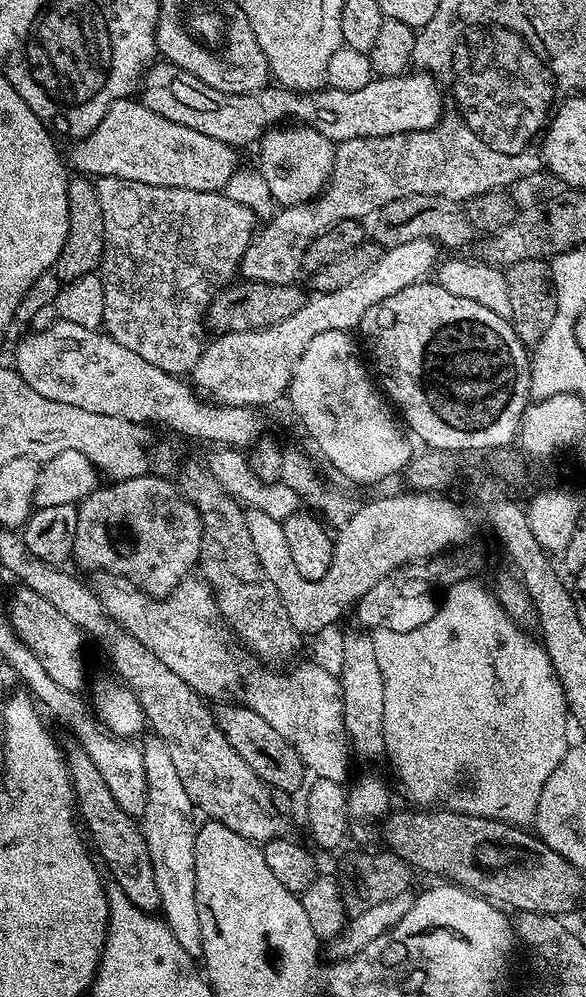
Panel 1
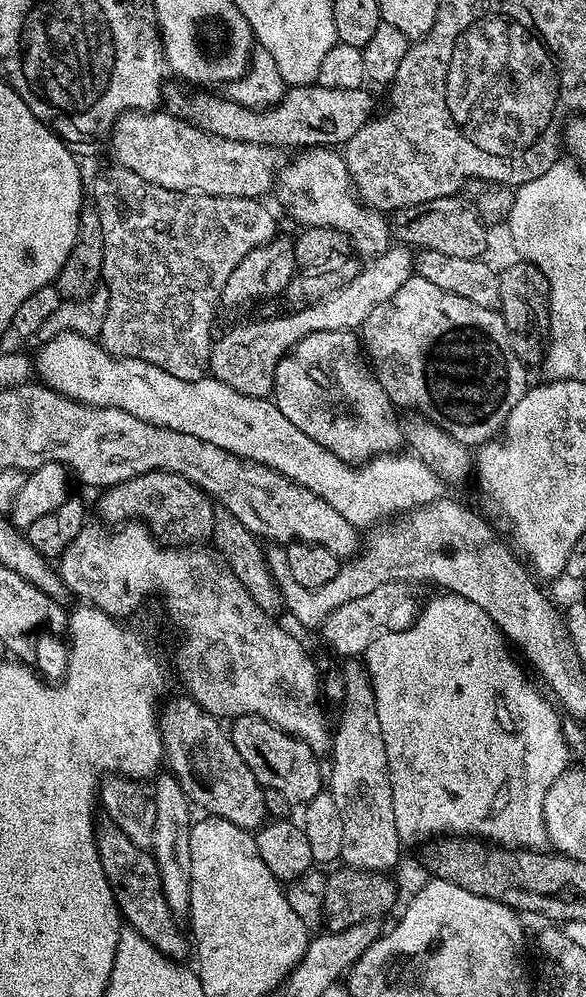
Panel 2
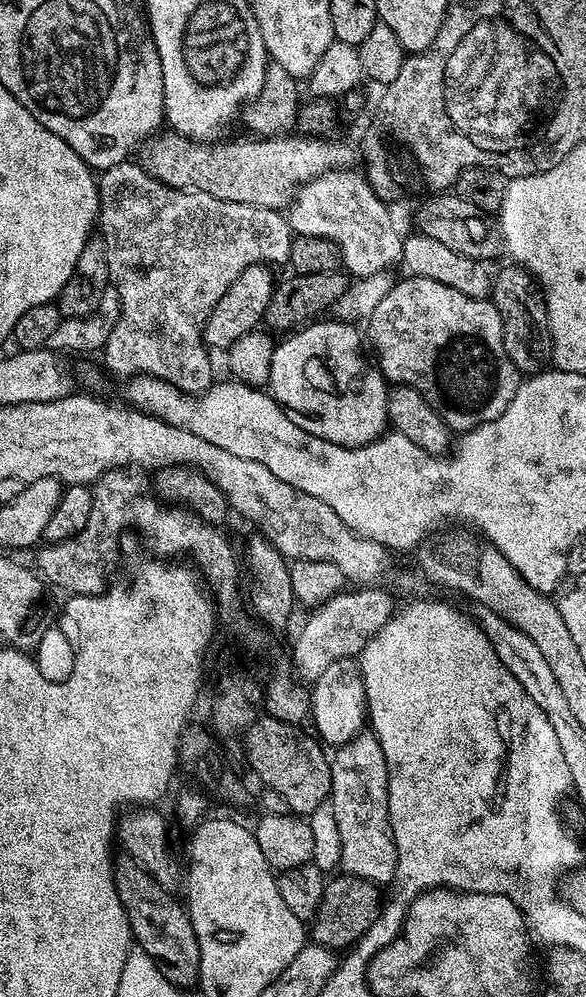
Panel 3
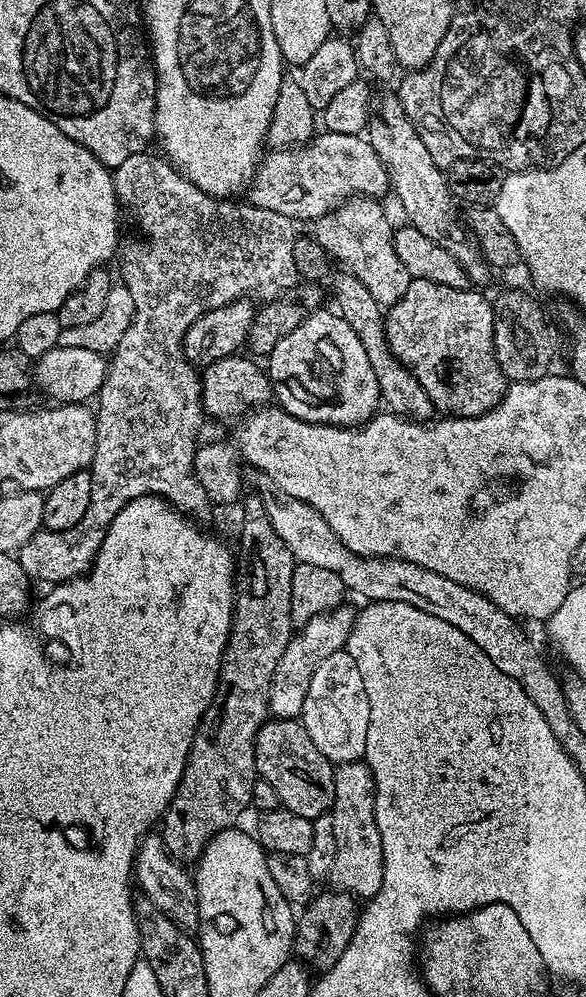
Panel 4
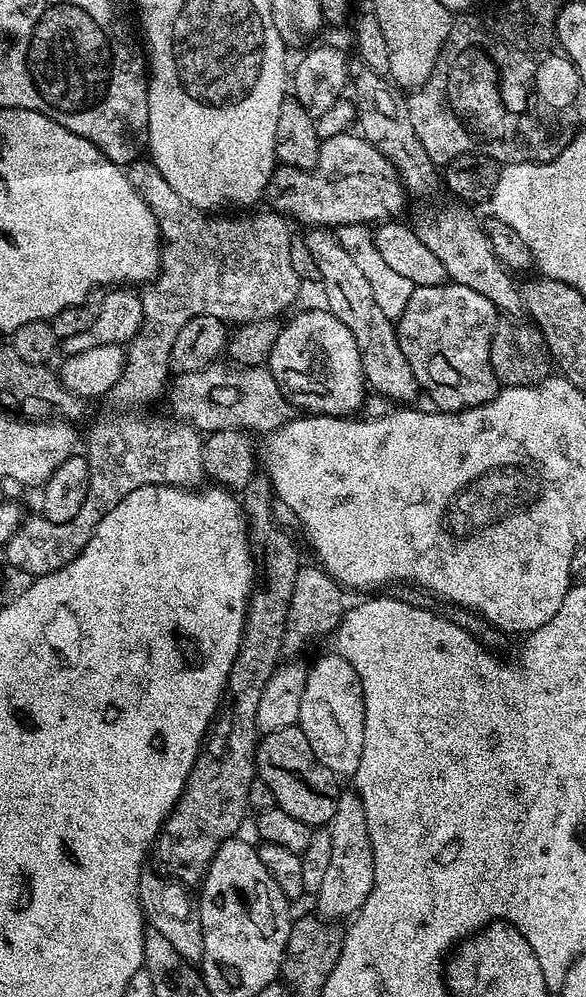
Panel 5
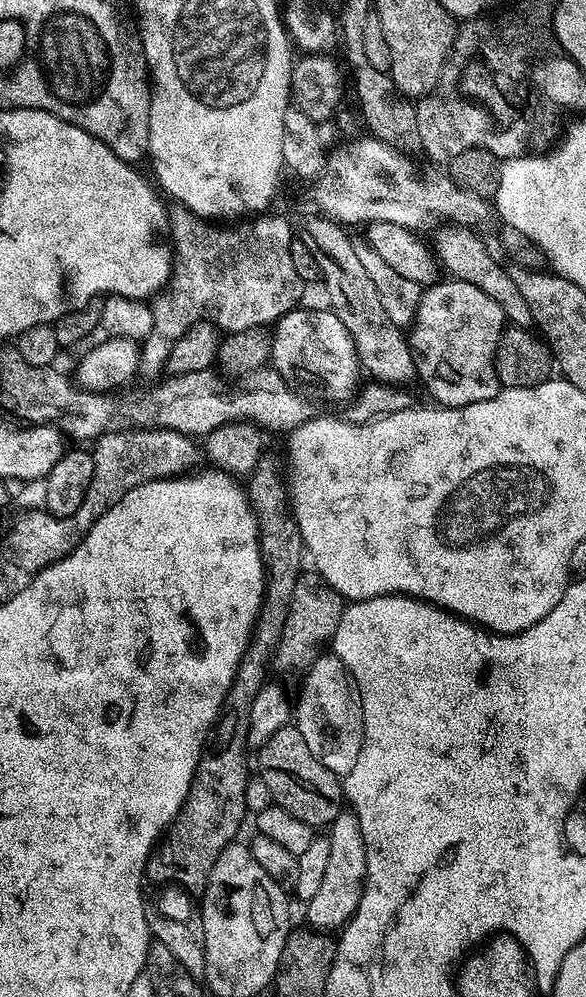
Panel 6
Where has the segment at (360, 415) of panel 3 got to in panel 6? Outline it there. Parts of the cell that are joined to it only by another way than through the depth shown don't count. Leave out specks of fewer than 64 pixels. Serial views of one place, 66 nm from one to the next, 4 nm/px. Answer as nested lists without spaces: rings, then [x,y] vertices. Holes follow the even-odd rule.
[[[297,306],[277,320],[270,332],[270,364],[297,385],[309,384],[332,396],[347,397],[352,391],[356,375],[361,375],[360,361],[356,359],[354,342],[331,310],[319,312],[316,308]]]

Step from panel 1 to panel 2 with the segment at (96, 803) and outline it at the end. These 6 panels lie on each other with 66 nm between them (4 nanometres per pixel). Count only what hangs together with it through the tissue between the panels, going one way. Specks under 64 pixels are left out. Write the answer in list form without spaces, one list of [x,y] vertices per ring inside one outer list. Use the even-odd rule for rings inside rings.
[[[108,818],[101,819],[96,825],[96,845],[98,860],[102,862],[102,869],[107,870],[111,876],[113,899],[116,900],[127,927],[142,934],[146,942],[155,946],[162,955],[169,956],[173,962],[183,961],[187,952],[189,955],[190,940],[184,928],[176,932],[182,924],[178,916],[169,911],[153,853],[130,842],[130,838],[126,838],[118,825]]]

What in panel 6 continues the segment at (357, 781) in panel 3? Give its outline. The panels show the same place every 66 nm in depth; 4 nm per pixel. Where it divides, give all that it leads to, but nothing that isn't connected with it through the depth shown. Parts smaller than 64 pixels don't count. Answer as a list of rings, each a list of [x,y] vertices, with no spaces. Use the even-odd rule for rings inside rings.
[[[350,810],[339,812],[336,820],[327,829],[326,839],[330,842],[330,858],[319,890],[314,893],[314,898],[306,902],[307,927],[320,934],[332,934],[343,929],[348,919],[356,913],[366,875],[366,852],[362,842],[362,830],[358,826],[356,816]]]

